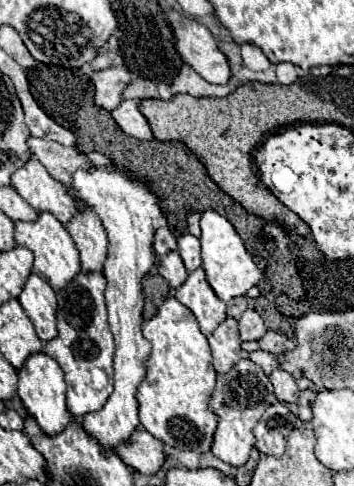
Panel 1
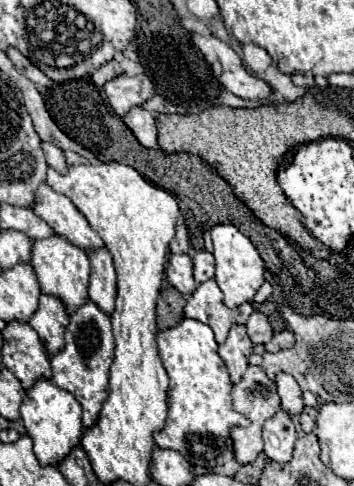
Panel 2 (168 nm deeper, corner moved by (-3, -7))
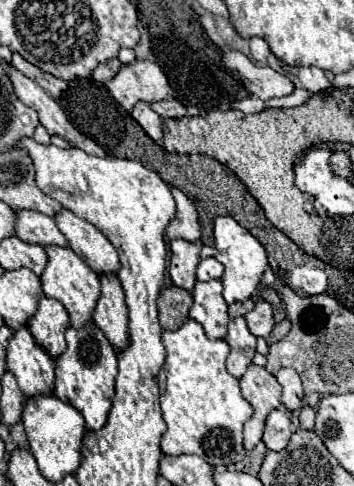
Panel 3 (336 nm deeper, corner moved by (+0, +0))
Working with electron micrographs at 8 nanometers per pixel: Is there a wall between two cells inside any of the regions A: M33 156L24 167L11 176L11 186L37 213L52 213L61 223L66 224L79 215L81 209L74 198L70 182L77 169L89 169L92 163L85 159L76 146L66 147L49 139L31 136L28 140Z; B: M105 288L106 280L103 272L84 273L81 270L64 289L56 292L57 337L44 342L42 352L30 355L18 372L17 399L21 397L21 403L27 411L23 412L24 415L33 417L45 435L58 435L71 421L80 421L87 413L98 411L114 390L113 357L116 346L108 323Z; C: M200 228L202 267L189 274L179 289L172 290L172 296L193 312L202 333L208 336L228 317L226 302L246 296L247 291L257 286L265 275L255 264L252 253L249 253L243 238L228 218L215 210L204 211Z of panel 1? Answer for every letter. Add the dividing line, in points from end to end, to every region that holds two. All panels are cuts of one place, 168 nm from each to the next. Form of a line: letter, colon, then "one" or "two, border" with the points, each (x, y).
A: two, border (34, 155), (42, 166), (72, 194)
B: two, border (41, 352), (47, 354), (63, 373), (66, 385), (66, 407), (74, 419)
C: two, border (201, 268), (204, 270), (205, 278), (212, 290), (225, 302)

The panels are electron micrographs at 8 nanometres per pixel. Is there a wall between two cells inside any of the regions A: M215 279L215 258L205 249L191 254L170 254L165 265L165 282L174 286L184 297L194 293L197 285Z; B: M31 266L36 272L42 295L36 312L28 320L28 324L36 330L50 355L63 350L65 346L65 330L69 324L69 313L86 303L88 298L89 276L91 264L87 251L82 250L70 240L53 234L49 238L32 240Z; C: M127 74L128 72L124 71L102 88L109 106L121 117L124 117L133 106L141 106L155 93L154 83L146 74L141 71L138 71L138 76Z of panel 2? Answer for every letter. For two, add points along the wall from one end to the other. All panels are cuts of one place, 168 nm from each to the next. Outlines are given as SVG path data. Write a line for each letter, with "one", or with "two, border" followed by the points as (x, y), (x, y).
A: two, border (191, 254), (192, 275), (197, 284)
B: two, border (42, 293), (54, 295), (69, 312)
C: one

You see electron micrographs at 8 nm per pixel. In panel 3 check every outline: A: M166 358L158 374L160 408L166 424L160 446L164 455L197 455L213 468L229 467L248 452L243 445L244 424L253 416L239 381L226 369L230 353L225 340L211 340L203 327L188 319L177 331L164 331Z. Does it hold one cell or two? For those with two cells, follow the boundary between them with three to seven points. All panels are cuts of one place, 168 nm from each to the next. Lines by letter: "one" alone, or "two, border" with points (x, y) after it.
A: one

